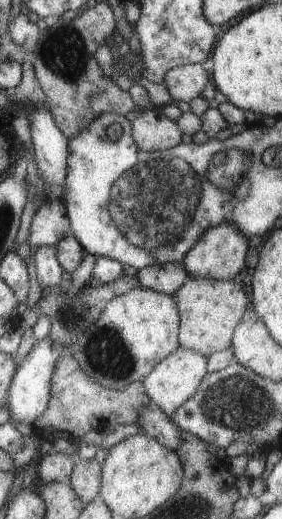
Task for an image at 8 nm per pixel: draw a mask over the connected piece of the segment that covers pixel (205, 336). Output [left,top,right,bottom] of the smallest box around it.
[173,279,248,357]

